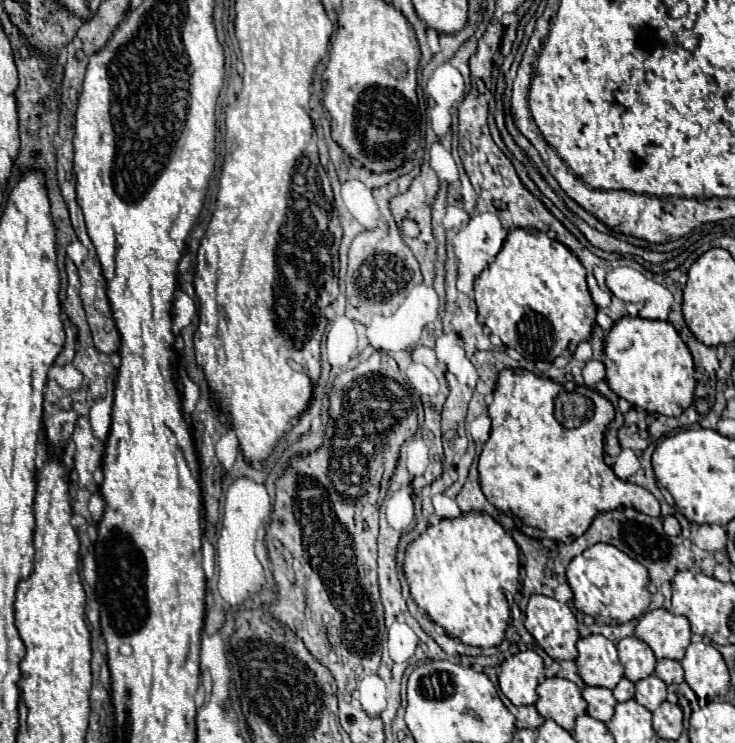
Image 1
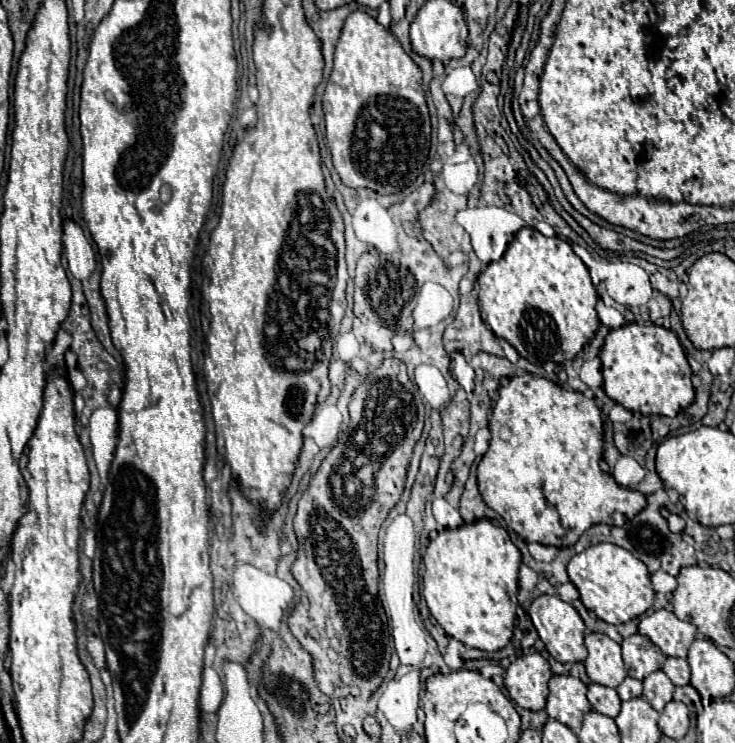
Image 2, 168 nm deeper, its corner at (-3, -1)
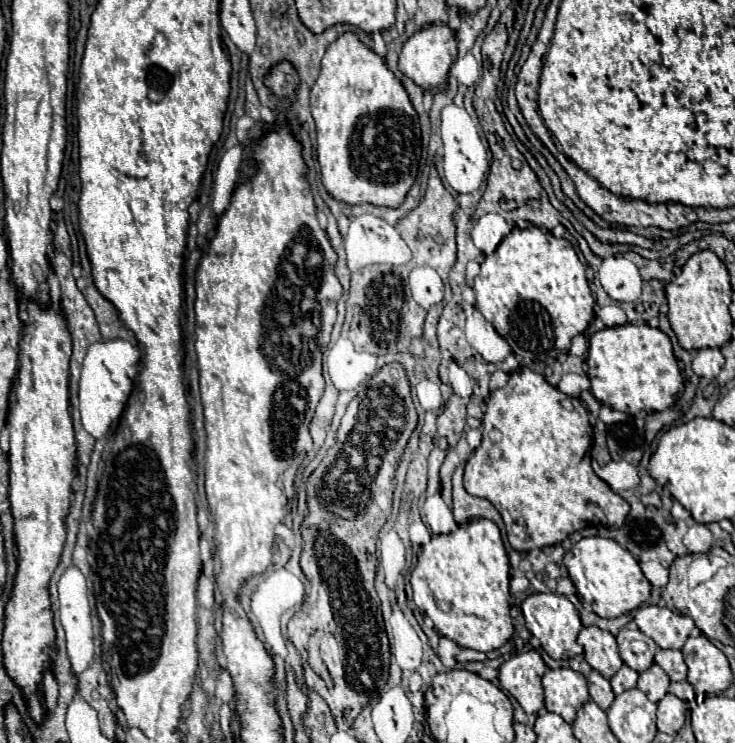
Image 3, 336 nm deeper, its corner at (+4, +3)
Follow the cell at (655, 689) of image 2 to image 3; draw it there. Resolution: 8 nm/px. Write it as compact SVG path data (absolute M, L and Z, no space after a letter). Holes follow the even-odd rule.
M652 665L638 677L638 689L646 693L646 697L652 703L658 703L668 693L668 685L670 685L670 679L658 665Z

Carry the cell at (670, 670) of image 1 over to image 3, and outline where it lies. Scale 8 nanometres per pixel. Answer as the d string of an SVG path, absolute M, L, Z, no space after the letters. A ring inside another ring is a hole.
M658 651L656 653L656 665L664 669L664 673L670 677L670 681L684 681L686 679L686 663L680 651Z

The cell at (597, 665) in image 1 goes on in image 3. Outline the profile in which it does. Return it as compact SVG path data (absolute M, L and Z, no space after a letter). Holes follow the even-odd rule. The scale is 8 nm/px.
M582 627L578 633L578 643L584 647L584 657L592 669L596 669L604 679L610 679L620 667L622 659L618 655L616 639L598 627Z

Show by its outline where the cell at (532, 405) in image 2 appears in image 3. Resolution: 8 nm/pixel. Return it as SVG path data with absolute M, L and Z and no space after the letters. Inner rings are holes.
M520 367L518 371L510 373L510 379L504 387L490 393L482 427L482 445L466 463L464 487L470 495L484 497L498 509L506 525L508 541L516 551L558 545L570 533L590 523L600 523L614 529L622 527L626 515L630 513L630 505L592 471L592 427L588 423L588 409L580 399L562 393L558 387L552 387L540 373L530 371L528 367ZM492 429L500 431L500 441L492 441Z

